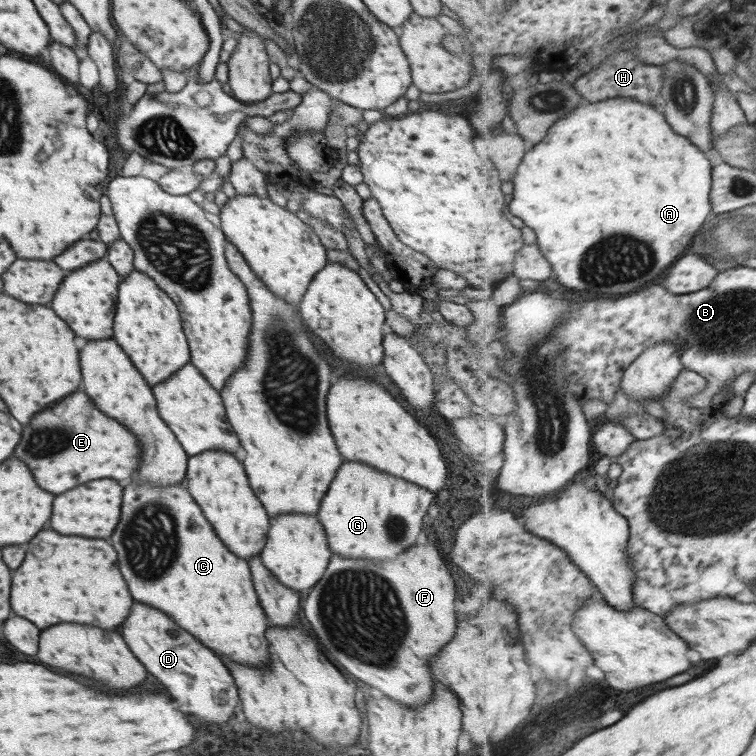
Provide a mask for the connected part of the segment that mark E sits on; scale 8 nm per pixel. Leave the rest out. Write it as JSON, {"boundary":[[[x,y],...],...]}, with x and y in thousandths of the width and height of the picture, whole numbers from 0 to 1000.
{"boundary":[[[107,515],[79,526],[75,537],[67,534],[46,546],[29,569],[30,574],[16,597],[16,602],[33,614],[33,618],[44,627],[44,635],[49,638],[49,643],[54,643],[54,648],[60,648],[65,653],[81,653],[102,640],[110,640],[118,635],[131,635],[131,632],[149,632],[149,635],[173,632],[181,619],[181,611],[184,611],[185,591],[179,579],[160,561],[155,561],[147,553],[139,553],[128,542],[123,529]]]}

